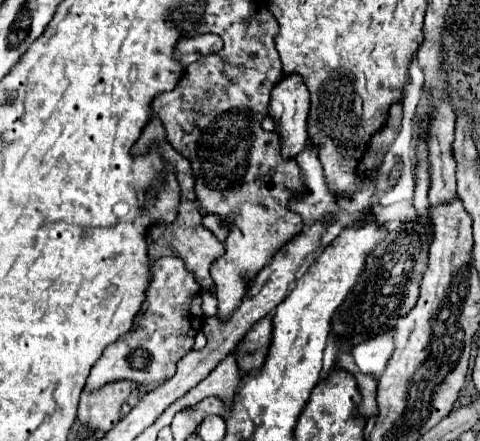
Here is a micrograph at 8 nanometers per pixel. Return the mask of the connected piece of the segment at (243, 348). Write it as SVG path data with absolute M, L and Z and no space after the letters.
M272 317L260 319L250 329L250 333L246 333L240 347L236 349L238 367L244 373L248 373L252 369L260 369L264 365L268 349L270 349L270 337L272 337Z

